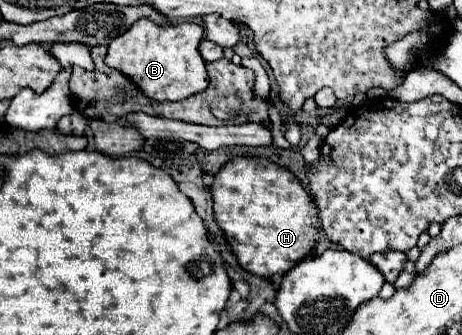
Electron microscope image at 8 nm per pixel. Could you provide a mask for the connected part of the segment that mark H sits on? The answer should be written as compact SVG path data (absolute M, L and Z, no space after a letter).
M233 158L215 174L211 194L217 224L247 272L271 278L311 256L321 224L309 192L287 168L267 158Z

